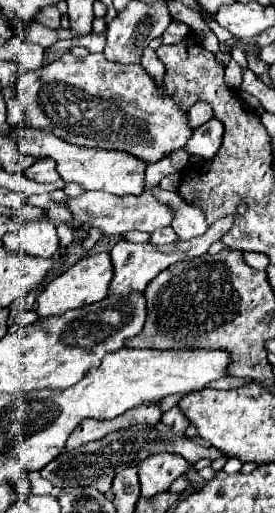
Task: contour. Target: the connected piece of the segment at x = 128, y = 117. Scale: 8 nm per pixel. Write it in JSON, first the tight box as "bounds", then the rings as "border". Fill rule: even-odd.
{"bounds":[16,53,192,163],"border":[[[66,53],[38,71],[26,71],[18,79],[16,101],[24,107],[26,119],[34,129],[50,129],[50,133],[62,137],[62,141],[78,147],[126,151],[146,163],[156,163],[168,153],[184,147],[192,135],[192,129],[186,125],[186,113],[170,101],[164,89],[154,85],[140,65],[116,65],[106,61],[104,55],[88,55],[80,59]]]}

